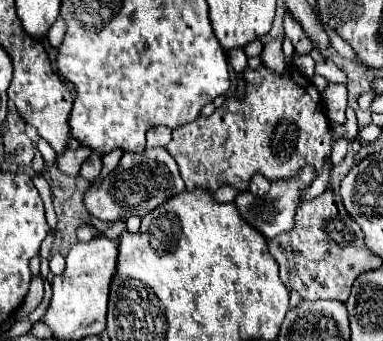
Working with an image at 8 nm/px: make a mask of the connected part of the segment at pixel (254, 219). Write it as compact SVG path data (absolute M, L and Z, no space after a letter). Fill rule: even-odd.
M306 164L306 166L300 168L300 172L296 176L292 176L292 178L280 178L278 182L274 180L272 186L270 186L270 190L268 190L268 196L264 196L264 200L252 196L250 192L240 192L234 202L238 206L240 216L246 222L250 222L254 228L258 228L268 240L272 240L278 234L288 232L288 230L294 228L294 214L296 214L296 208L302 204L302 192L306 188L310 188L310 184L314 182L314 178L316 178L314 166Z

